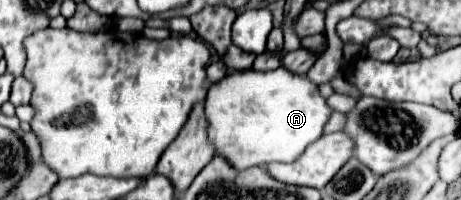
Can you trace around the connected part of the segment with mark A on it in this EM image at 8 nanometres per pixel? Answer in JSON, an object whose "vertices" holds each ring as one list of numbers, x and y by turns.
{"vertices":[[286,68,270,72,230,72,218,86,210,86,206,96,210,144,216,156,234,164,234,170,296,160,308,144,322,136,322,128,330,114,318,86,306,76,296,76]]}

